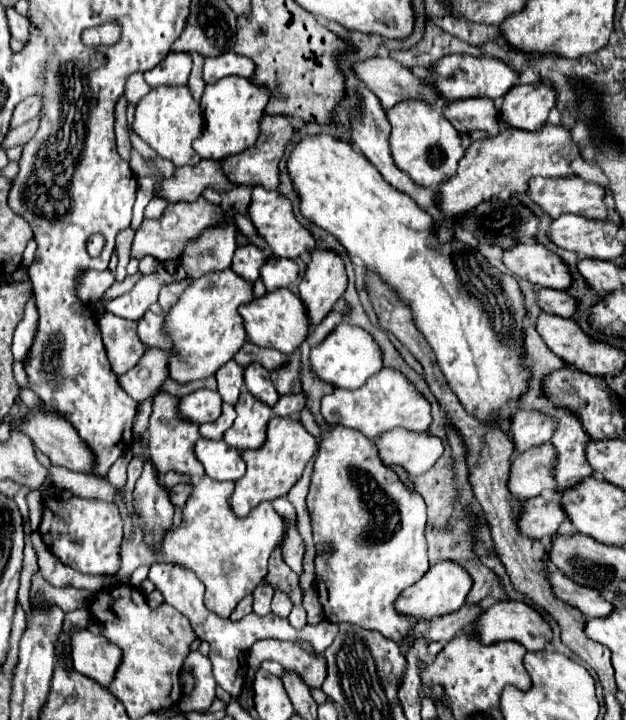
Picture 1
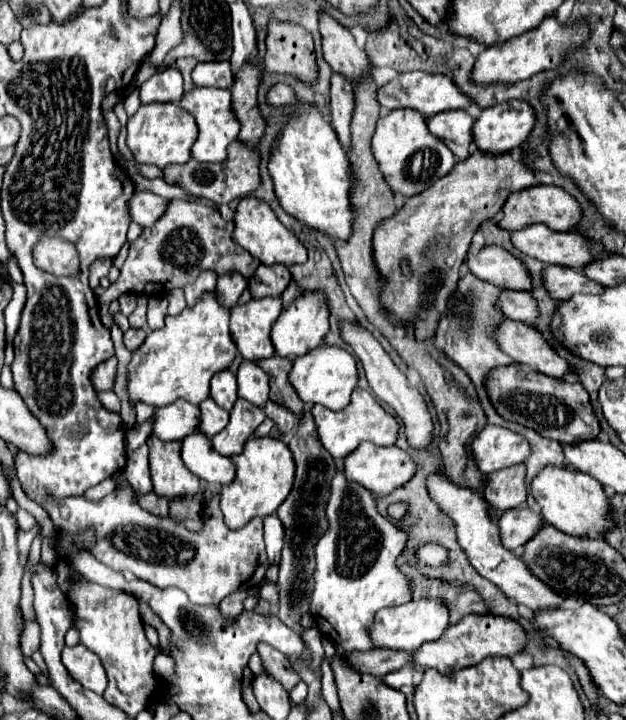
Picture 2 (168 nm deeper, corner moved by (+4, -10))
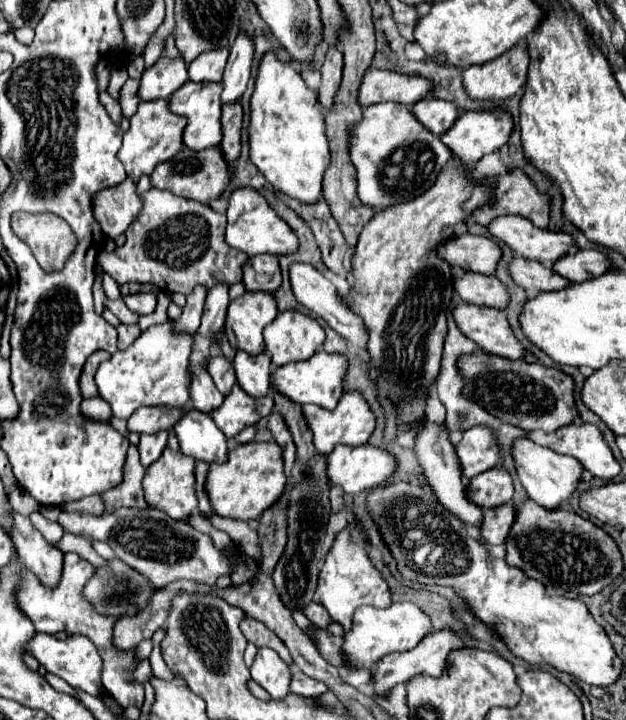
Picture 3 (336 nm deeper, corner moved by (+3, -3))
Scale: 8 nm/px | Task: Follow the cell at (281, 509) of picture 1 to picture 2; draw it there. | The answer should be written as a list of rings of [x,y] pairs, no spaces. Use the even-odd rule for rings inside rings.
[[[276,514],[264,518],[264,542],[266,542],[268,562],[278,564],[280,562],[280,550],[284,544],[284,526],[280,524]]]

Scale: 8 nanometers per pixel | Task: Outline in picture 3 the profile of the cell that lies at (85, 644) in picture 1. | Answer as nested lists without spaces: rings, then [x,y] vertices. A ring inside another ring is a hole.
[[[35,633],[35,637],[27,643],[27,651],[33,653],[33,657],[49,671],[59,675],[61,679],[65,679],[71,687],[79,687],[91,695],[99,695],[101,689],[101,657],[97,653],[97,647],[93,645],[93,641],[89,641],[83,635],[71,635],[65,641],[53,637],[53,635],[45,635],[45,633]]]

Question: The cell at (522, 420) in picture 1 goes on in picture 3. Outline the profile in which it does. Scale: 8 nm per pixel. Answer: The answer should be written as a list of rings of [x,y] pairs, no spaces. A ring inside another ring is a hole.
[[[479,425],[463,431],[463,439],[455,445],[455,451],[459,455],[461,469],[467,479],[503,463],[497,437],[487,425]]]

